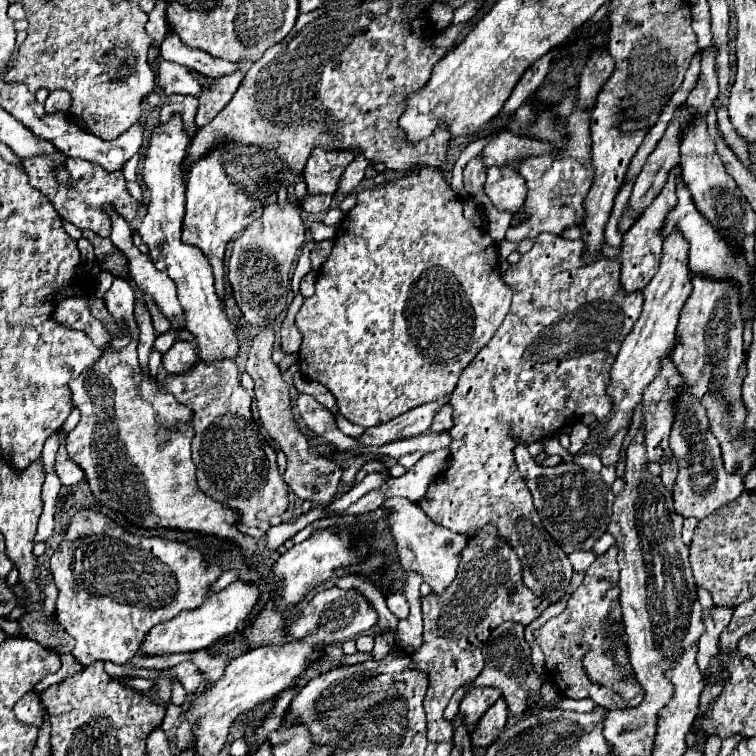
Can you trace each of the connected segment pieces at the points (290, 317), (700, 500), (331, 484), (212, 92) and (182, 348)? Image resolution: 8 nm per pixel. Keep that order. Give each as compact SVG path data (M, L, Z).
M297 294L297 296L293 298L289 310L287 310L285 322L283 322L283 326L281 326L281 348L283 348L283 352L297 352L299 346L301 346L301 332L299 332L297 326L295 326L295 314L297 314L297 310L301 308L303 300L305 300L305 298L303 298L301 294Z
M687 388L683 390L675 406L677 414L671 432L671 452L679 464L679 474L673 486L675 512L683 518L693 516L701 520L741 496L741 492L745 490L743 476L733 476L725 472L719 442L715 440L715 436L711 436L707 414L703 412L703 406L699 406L699 400L695 400L695 396L687 392Z
M269 324L261 326L259 334L253 338L253 346L249 350L249 360L245 370L255 380L255 400L261 416L263 428L271 434L271 438L279 444L283 454L287 456L287 470L283 474L283 480L295 492L301 500L311 500L317 504L329 504L339 494L339 482L343 468L333 460L323 460L317 452L311 450L307 438L299 428L291 428L291 416L287 416L287 404L291 404L289 388L281 378L279 366L271 360L271 352L275 348L275 332Z
M239 66L235 74L227 74L223 78L209 78L199 74L199 84L201 84L201 96L199 96L199 108L195 114L195 124L197 128L207 126L233 98L239 82L243 80L243 68Z
M175 342L175 346L163 356L163 366L169 374L183 374L189 372L197 362L197 352L189 342Z

